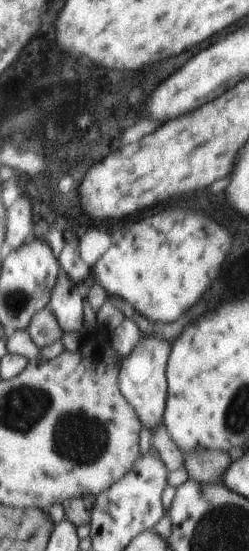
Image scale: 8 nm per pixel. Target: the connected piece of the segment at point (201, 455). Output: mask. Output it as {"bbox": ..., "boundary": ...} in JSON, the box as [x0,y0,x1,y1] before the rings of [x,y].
{"bbox":[183,448,231,484],"boundary":[[[199,448],[183,453],[188,477],[202,484],[219,484],[220,475],[229,467],[231,458],[223,450]]]}

